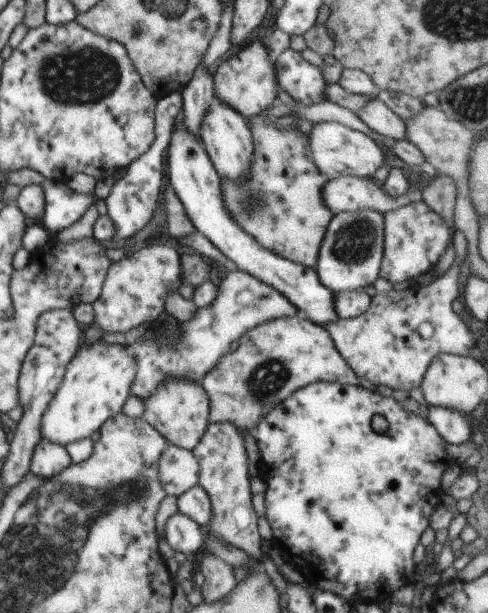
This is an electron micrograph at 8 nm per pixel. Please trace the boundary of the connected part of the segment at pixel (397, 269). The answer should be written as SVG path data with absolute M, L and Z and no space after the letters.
M424 201L411 202L387 212L384 215L384 254L380 278L399 284L429 274L449 248L454 231L451 224L435 214Z

